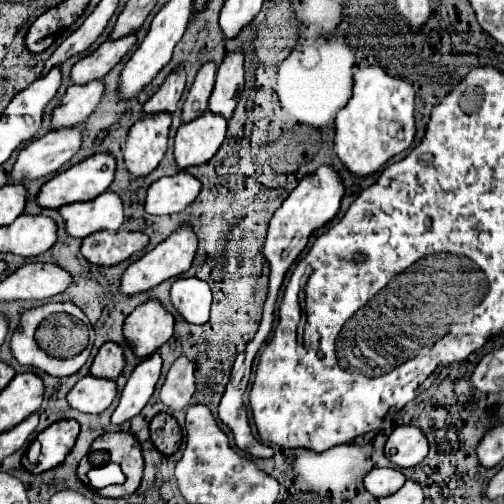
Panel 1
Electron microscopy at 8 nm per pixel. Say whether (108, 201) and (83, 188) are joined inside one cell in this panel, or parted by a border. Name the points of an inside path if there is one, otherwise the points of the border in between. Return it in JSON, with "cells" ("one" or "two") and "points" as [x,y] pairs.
{"cells":"two","points":[[59,209],[61,206],[73,202],[91,201],[109,189]]}

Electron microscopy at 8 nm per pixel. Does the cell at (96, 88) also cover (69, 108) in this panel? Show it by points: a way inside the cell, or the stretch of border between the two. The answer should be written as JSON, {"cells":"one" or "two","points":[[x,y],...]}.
{"cells":"one","points":[[82,98]]}

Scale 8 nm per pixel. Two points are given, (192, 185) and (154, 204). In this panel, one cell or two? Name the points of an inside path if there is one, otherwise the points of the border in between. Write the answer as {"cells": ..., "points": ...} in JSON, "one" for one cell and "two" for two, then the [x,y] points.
{"cells":"one","points":[[172,190]]}

